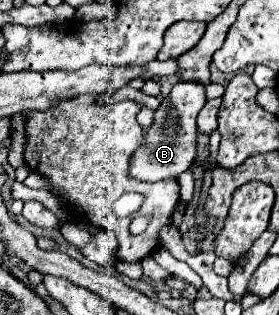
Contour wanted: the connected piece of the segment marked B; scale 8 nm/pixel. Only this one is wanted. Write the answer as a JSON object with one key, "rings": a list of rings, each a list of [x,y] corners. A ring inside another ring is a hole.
{"rings":[[[186,81],[176,83],[172,87],[170,95],[154,111],[154,123],[148,129],[144,129],[142,149],[138,149],[138,153],[134,153],[134,157],[130,157],[130,165],[128,165],[130,177],[134,177],[138,181],[154,183],[154,181],[162,181],[166,177],[178,179],[184,171],[188,171],[194,165],[194,159],[198,155],[196,115],[200,113],[204,103],[206,103],[206,95],[204,95],[202,85],[186,83]]]}

